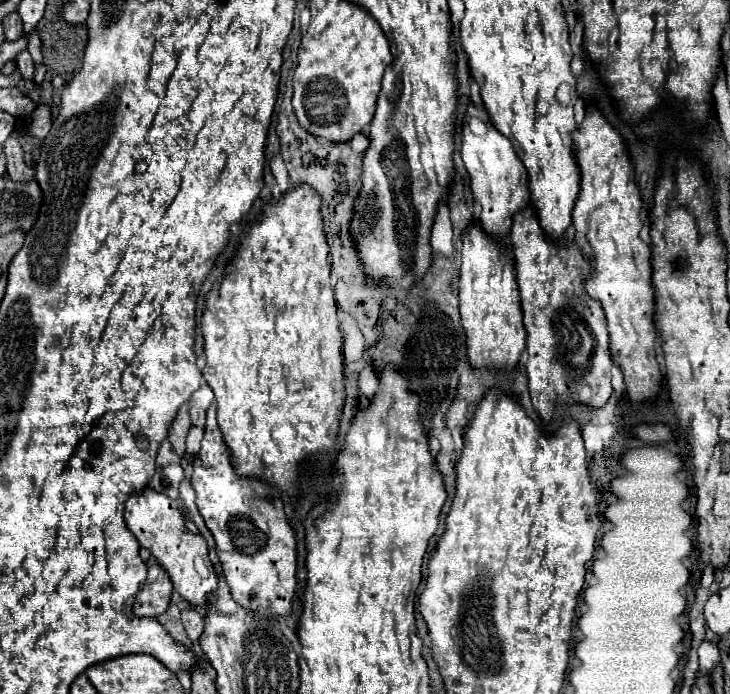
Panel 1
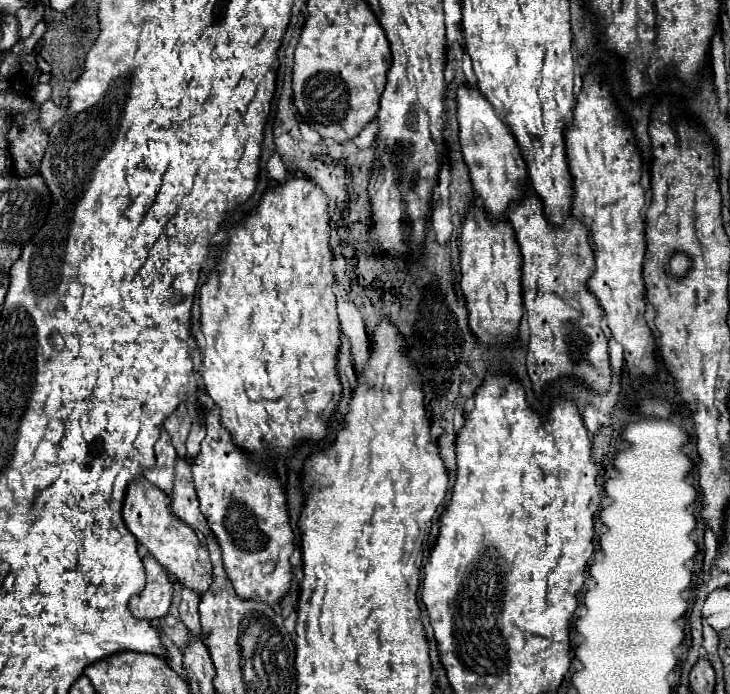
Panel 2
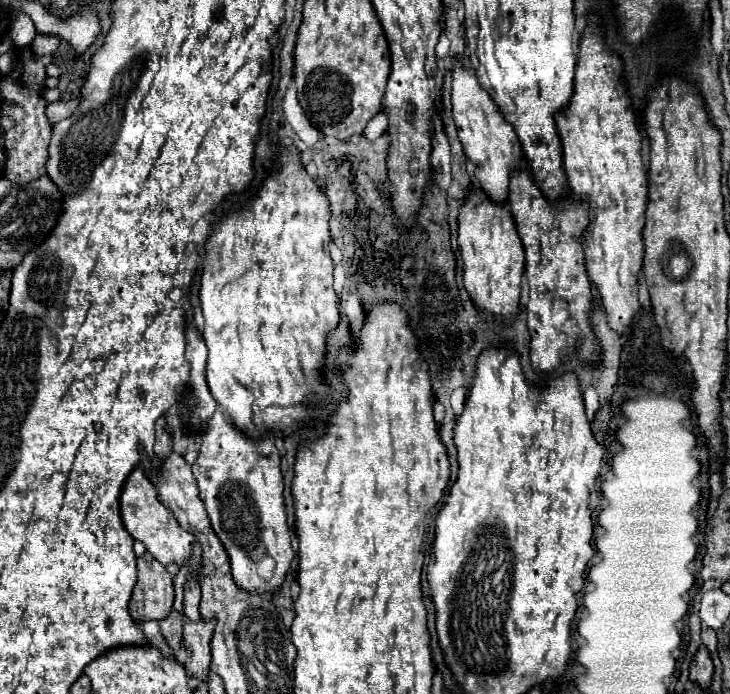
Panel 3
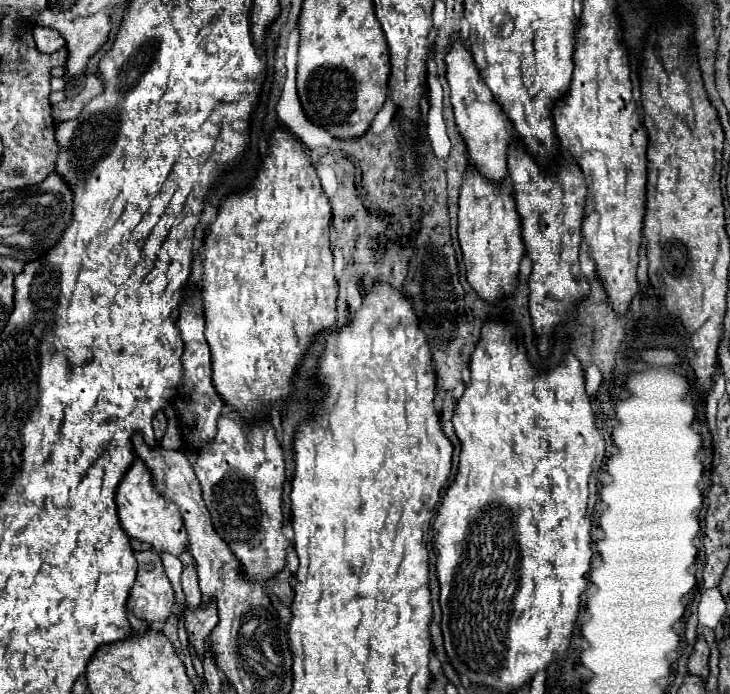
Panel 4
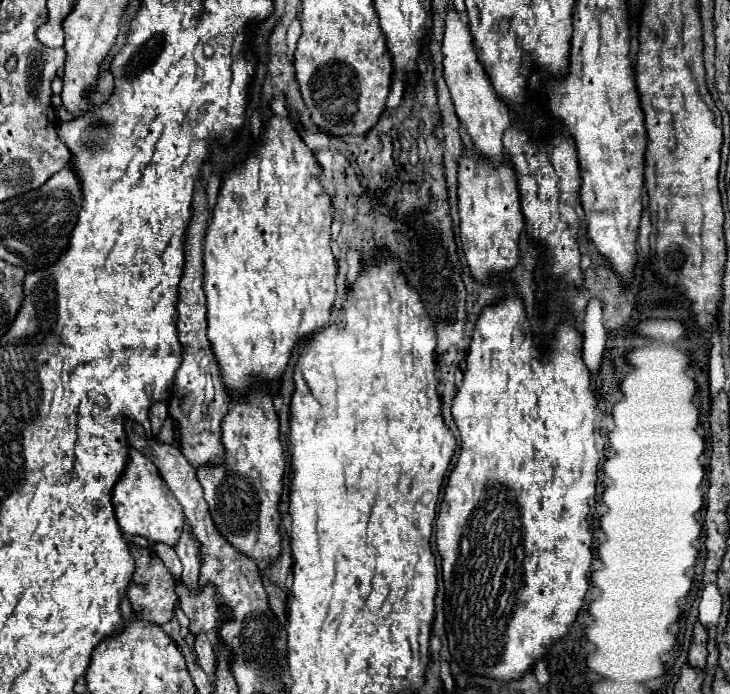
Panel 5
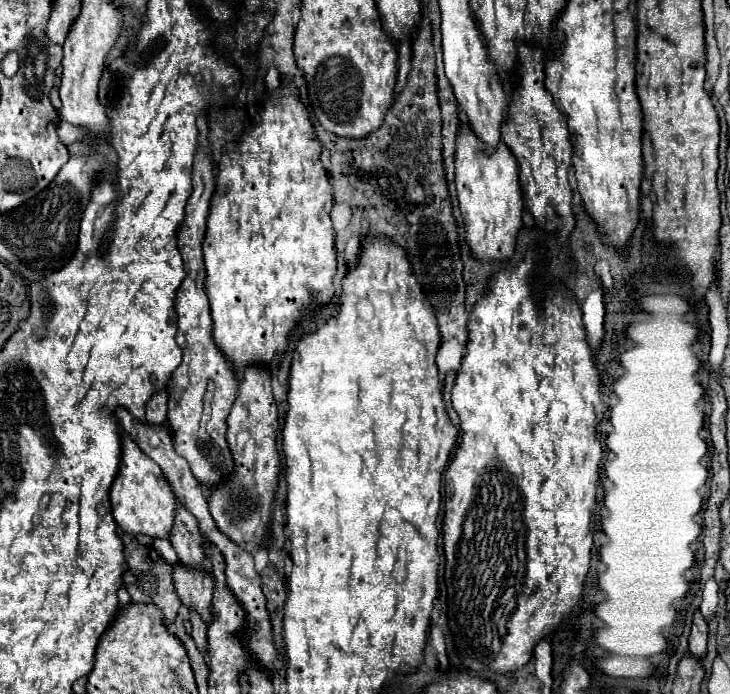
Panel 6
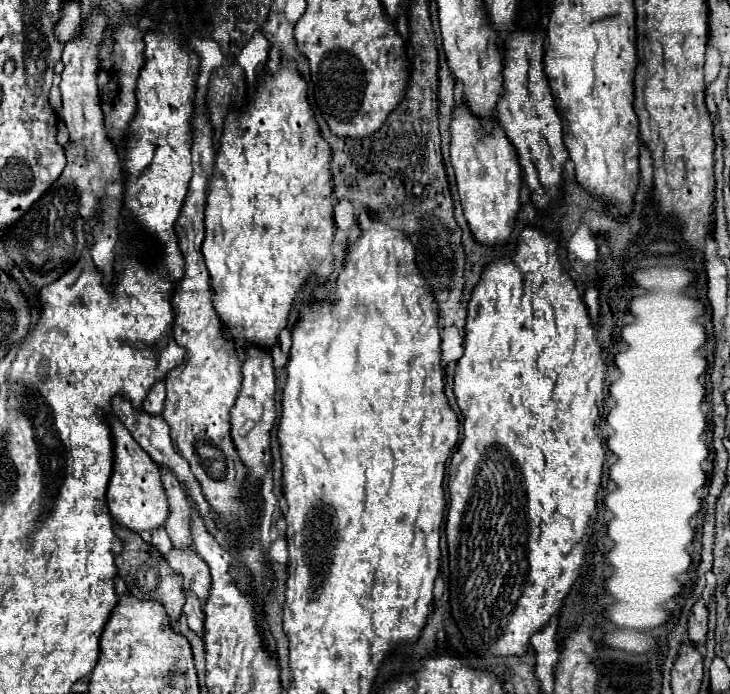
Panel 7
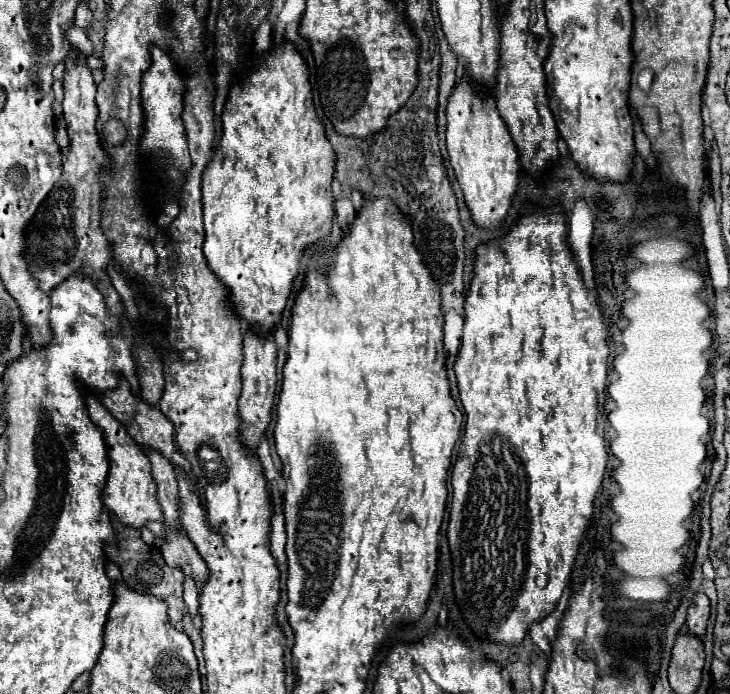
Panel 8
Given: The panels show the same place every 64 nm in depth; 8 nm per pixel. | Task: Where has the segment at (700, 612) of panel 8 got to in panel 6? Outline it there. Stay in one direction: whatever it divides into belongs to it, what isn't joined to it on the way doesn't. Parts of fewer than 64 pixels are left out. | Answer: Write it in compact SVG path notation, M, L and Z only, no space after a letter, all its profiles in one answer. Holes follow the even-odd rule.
M696 610L690 632L690 654L694 654L698 660L706 656L706 640L708 640L708 626L704 616L700 616L700 610Z

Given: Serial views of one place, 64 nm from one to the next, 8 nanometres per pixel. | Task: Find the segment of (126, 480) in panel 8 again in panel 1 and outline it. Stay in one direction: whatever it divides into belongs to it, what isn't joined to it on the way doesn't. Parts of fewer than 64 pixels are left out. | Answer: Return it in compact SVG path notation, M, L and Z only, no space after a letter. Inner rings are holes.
M146 488L140 496L132 496L126 502L124 520L126 526L134 532L140 546L148 548L152 556L164 566L174 584L174 592L178 592L190 606L206 608L208 596L218 588L218 578L208 558L206 540L200 534L192 534L184 526L180 502L168 500L168 496L160 496L160 492L152 492L152 488Z

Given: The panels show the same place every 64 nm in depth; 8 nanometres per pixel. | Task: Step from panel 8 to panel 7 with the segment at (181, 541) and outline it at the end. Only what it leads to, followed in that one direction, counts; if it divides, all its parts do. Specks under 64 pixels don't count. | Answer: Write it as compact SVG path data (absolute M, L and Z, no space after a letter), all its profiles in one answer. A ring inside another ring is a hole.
M172 548L170 556L166 558L170 568L184 578L184 590L194 592L200 600L206 600L210 594L210 568L206 562L192 550L192 552L178 552Z

